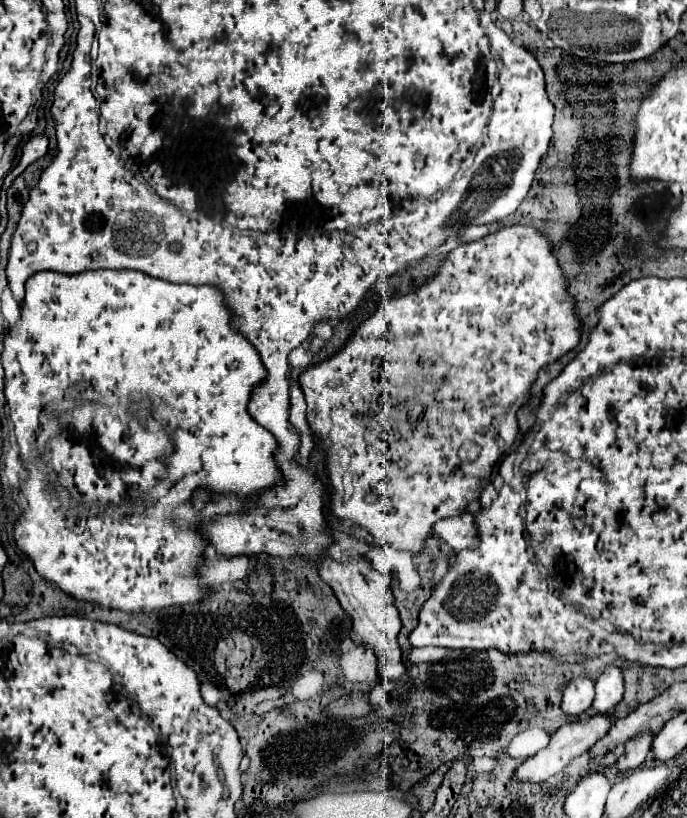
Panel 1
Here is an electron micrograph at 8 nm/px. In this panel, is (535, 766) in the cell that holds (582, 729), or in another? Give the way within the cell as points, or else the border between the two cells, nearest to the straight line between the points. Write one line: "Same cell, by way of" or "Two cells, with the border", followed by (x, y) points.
Same cell, by way of (555, 749)

